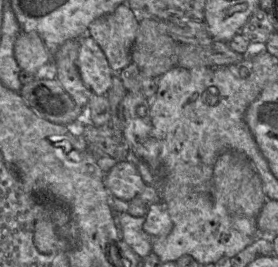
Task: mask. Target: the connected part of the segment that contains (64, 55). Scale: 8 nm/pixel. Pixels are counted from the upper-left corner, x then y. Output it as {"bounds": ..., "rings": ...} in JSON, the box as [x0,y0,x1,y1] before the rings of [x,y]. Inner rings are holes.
{"bounds":[53,38,92,108],"rings":[[[80,38],[64,42],[53,55],[56,78],[64,90],[81,108],[86,108],[92,91],[82,81],[76,61],[79,53]]]}

